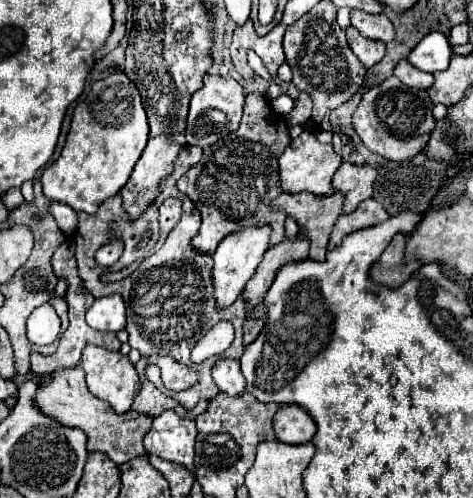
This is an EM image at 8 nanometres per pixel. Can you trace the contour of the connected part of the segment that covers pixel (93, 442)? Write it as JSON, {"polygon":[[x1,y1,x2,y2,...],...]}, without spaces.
{"polygon":[[77,365,75,369,57,369,53,373,43,375,39,381,37,393,33,397,33,403,37,405,37,409,43,415,55,419,57,423,61,423,65,427,79,427,81,431,85,431,89,453,93,453,93,451,105,453,117,465,123,465,135,457,147,455,145,447,143,447,143,437,151,429,151,419,147,419,145,415,135,413,135,411,117,415,111,409,111,405,107,405,107,401,95,399,87,389,85,373,83,373,81,365]]}

